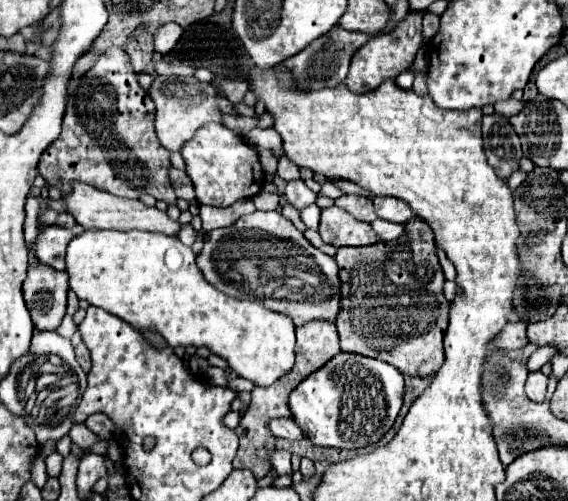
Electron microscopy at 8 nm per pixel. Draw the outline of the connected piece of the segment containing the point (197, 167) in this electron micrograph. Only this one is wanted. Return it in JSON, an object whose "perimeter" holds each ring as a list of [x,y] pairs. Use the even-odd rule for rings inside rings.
{"perimeter":[[[209,123],[209,127],[201,127],[201,131],[197,131],[197,135],[183,147],[181,155],[187,163],[187,175],[193,179],[199,205],[229,207],[237,199],[255,197],[265,183],[257,151],[225,125]]]}

